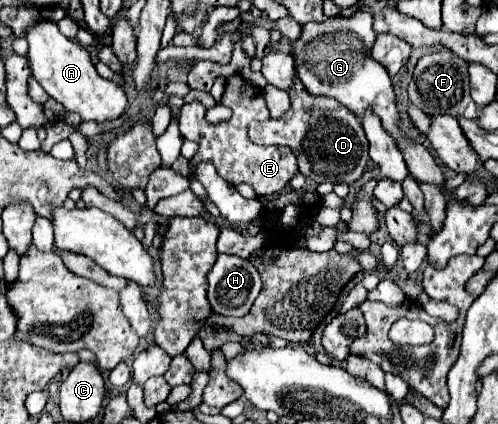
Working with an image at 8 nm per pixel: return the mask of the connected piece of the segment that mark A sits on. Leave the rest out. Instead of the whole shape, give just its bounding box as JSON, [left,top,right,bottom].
[26,20,126,124]

